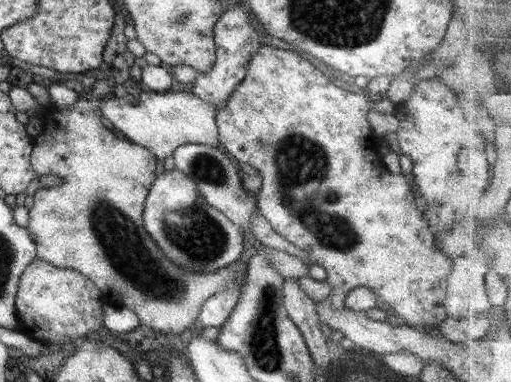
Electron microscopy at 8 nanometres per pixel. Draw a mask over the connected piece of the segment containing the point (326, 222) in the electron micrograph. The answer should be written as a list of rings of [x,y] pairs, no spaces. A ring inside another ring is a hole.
[[[261,45],[248,60],[246,75],[240,83],[236,84],[234,91],[230,92],[224,104],[219,107],[215,113],[215,124],[217,127],[217,140],[219,148],[227,155],[234,157],[239,163],[244,163],[252,167],[260,174],[261,186],[256,195],[256,207],[271,225],[272,229],[281,235],[292,245],[306,251],[308,258],[312,263],[320,265],[326,272],[326,283],[330,285],[330,295],[325,299],[326,305],[332,309],[345,307],[344,298],[347,291],[354,287],[368,287],[374,291],[378,297],[380,306],[387,306],[386,309],[393,309],[393,315],[404,321],[407,326],[422,328],[424,326],[447,325],[447,318],[444,311],[446,281],[450,268],[451,260],[436,247],[433,239],[433,233],[428,230],[426,219],[422,217],[418,203],[412,199],[410,185],[402,174],[392,174],[389,172],[382,161],[382,156],[378,152],[380,146],[379,138],[374,135],[367,120],[367,113],[370,111],[368,101],[375,99],[378,93],[388,89],[388,83],[394,79],[394,76],[378,76],[372,79],[366,85],[366,91],[353,93],[345,91],[330,82],[330,79],[324,73],[314,69],[312,63],[303,59],[300,55],[290,51]]]

